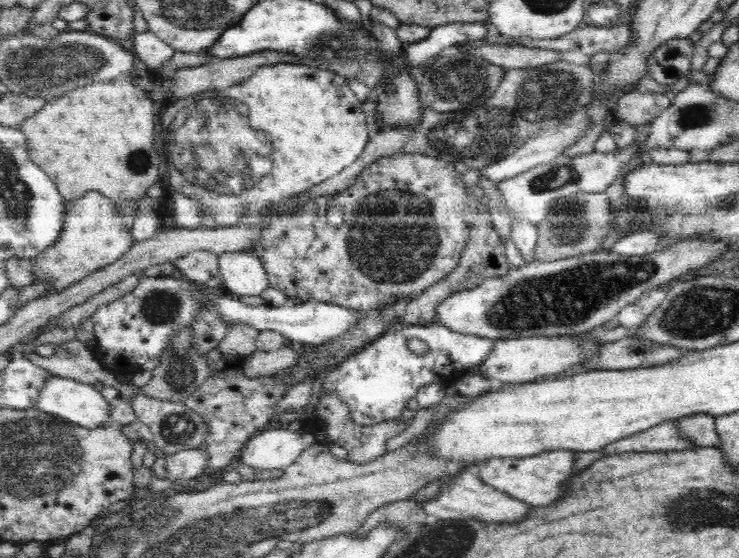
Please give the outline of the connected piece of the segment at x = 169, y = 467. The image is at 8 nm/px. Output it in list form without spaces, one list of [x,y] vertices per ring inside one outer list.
[[[204,448],[181,451],[166,458],[166,475],[170,482],[185,484],[187,480],[200,479],[208,464]]]

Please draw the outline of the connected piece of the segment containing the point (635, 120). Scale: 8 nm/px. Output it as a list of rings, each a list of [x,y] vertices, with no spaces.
[[[642,90],[625,93],[622,98],[618,98],[618,103],[620,107],[614,121],[622,120],[633,127],[639,127],[650,124],[660,116],[670,106],[671,96]]]

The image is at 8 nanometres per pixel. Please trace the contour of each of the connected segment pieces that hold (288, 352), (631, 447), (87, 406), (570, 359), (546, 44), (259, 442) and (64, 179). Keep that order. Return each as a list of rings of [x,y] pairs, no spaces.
[[[292,343],[273,352],[257,351],[252,357],[246,359],[242,371],[248,379],[278,374],[281,370],[288,370],[295,365],[295,359],[298,358],[296,350],[298,349],[298,346]]]
[[[676,421],[662,422],[660,425],[652,426],[652,429],[632,434],[632,437],[622,438],[620,442],[612,443],[612,446],[605,447],[604,454],[612,457],[614,455],[636,452],[636,453],[656,453],[672,452],[684,450],[696,450],[698,445],[689,444],[679,434]]]
[[[49,374],[49,380],[41,391],[36,407],[45,413],[50,413],[65,421],[73,422],[88,429],[98,429],[110,424],[108,418],[111,414],[110,402],[102,397],[101,392],[94,390],[92,385],[78,383],[74,380],[64,379]]]
[[[590,334],[586,337],[565,335],[564,337],[527,337],[499,339],[494,342],[492,352],[480,364],[478,374],[486,379],[496,380],[501,385],[526,383],[540,377],[562,374],[574,365],[585,363],[598,352],[600,343],[594,343]]]
[[[629,22],[626,25],[623,24],[611,24],[607,26],[590,26],[587,25],[584,28],[578,27],[572,30],[572,32],[569,32],[568,34],[562,35],[562,36],[557,36],[556,38],[553,39],[512,39],[508,36],[504,35],[499,35],[496,36],[496,38],[485,38],[484,40],[480,41],[485,41],[485,42],[491,42],[491,44],[507,44],[508,46],[516,46],[516,44],[520,46],[527,46],[528,48],[543,48],[544,50],[557,50],[564,52],[566,50],[580,50],[582,53],[587,54],[588,56],[591,56],[593,54],[596,54],[596,52],[602,52],[602,51],[609,51],[611,52],[616,52],[618,49],[624,49],[624,46],[628,46],[628,42],[631,42],[632,40],[632,32],[631,32],[631,23]]]
[[[266,427],[250,439],[240,454],[240,462],[260,470],[286,469],[306,448],[316,444],[313,436],[296,434],[288,428]]]
[[[126,81],[116,83],[92,82],[74,88],[62,96],[48,99],[38,114],[24,120],[18,126],[27,138],[29,157],[56,185],[64,200],[78,200],[94,190],[120,206],[126,200],[140,200],[160,174],[160,156],[154,147],[155,129],[158,123],[158,105],[139,87]]]

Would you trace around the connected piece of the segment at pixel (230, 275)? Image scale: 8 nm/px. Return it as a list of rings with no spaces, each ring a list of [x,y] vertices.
[[[230,251],[218,255],[219,278],[233,296],[258,297],[269,286],[262,257],[248,251]]]

